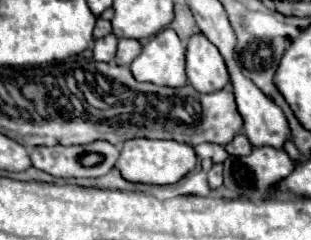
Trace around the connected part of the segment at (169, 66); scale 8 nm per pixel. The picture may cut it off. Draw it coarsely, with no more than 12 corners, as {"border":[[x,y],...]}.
{"border":[[163,28],[129,70],[139,82],[185,86],[185,44]]}

